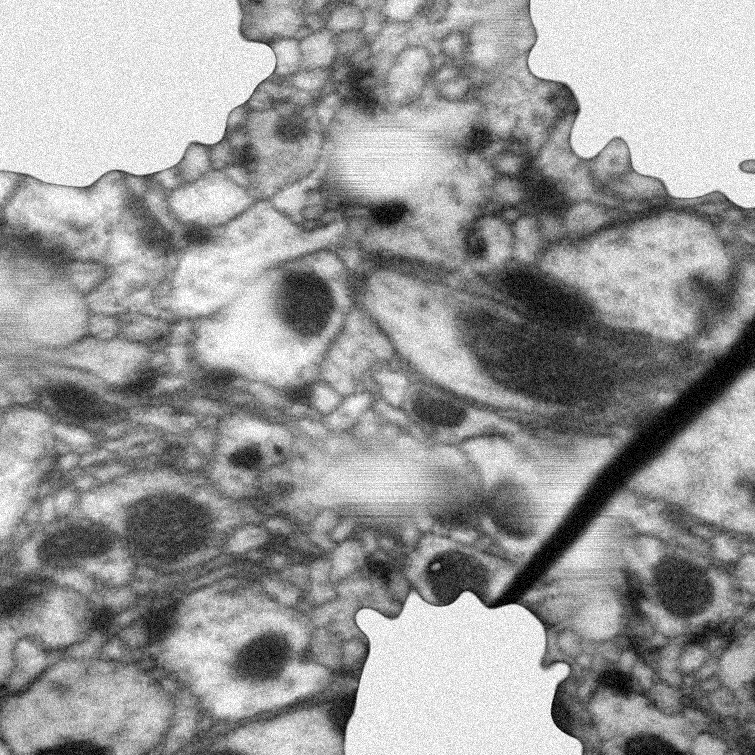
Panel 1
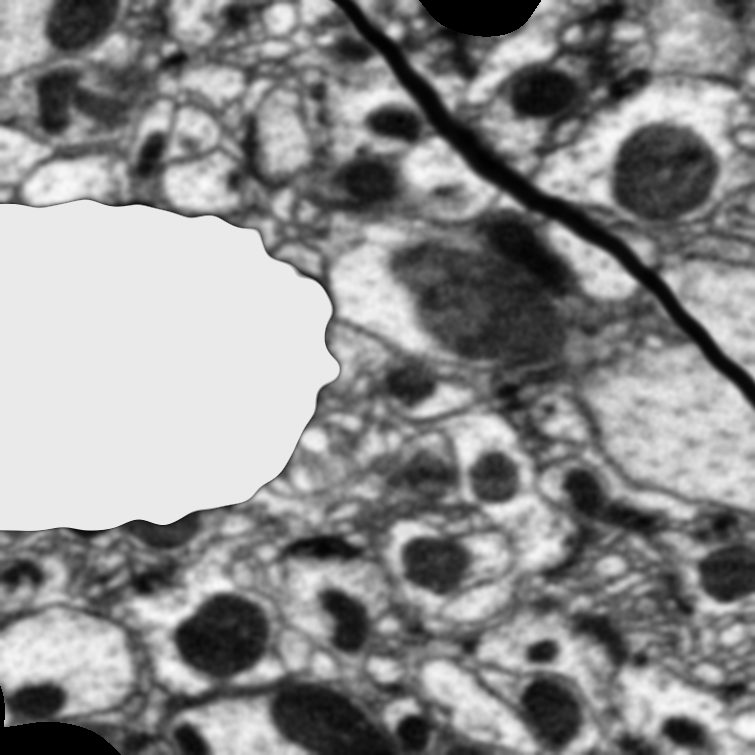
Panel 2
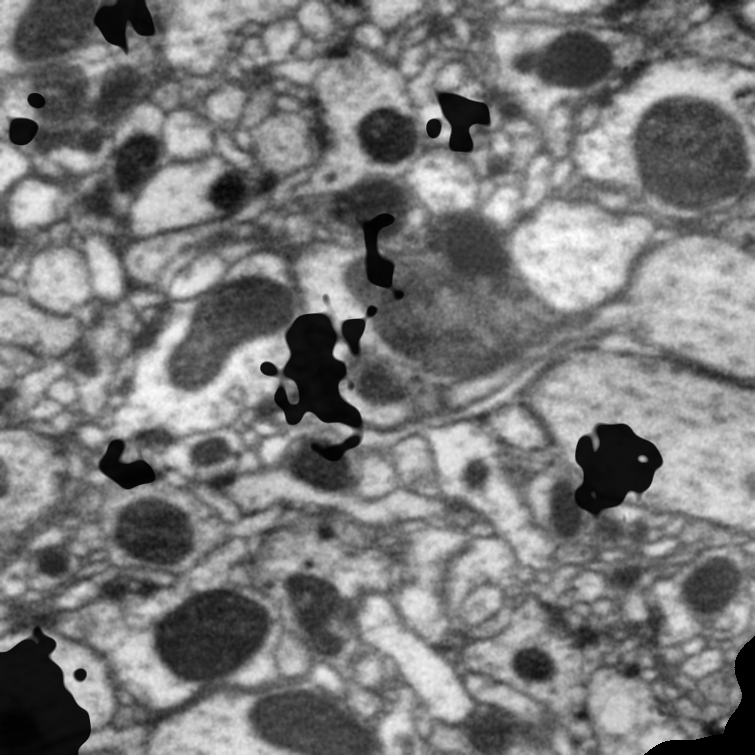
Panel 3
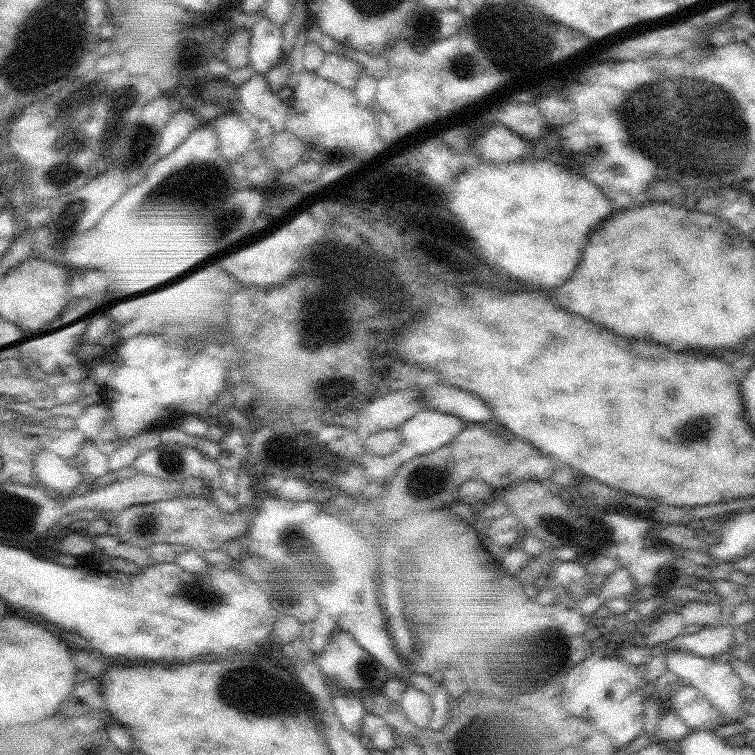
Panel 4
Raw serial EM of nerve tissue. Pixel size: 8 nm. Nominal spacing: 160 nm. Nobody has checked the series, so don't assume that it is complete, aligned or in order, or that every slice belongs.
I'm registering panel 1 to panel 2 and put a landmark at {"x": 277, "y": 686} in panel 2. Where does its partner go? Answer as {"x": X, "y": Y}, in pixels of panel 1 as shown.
{"x": 313, "y": 689}

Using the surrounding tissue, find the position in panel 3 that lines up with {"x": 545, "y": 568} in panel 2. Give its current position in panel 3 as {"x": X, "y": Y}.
{"x": 531, "y": 576}

